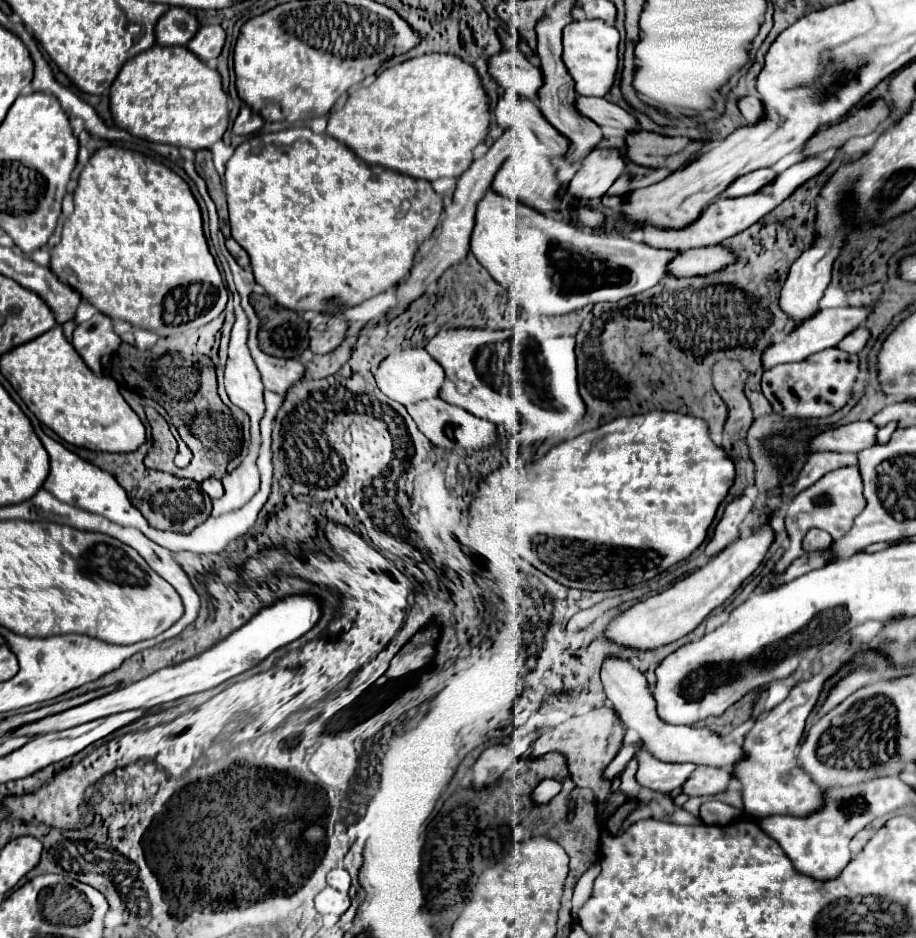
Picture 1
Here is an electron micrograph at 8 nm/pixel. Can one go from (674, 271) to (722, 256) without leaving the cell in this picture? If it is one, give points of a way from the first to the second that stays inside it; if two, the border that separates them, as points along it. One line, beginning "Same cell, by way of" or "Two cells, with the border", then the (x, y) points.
Same cell, by way of (698, 266)

